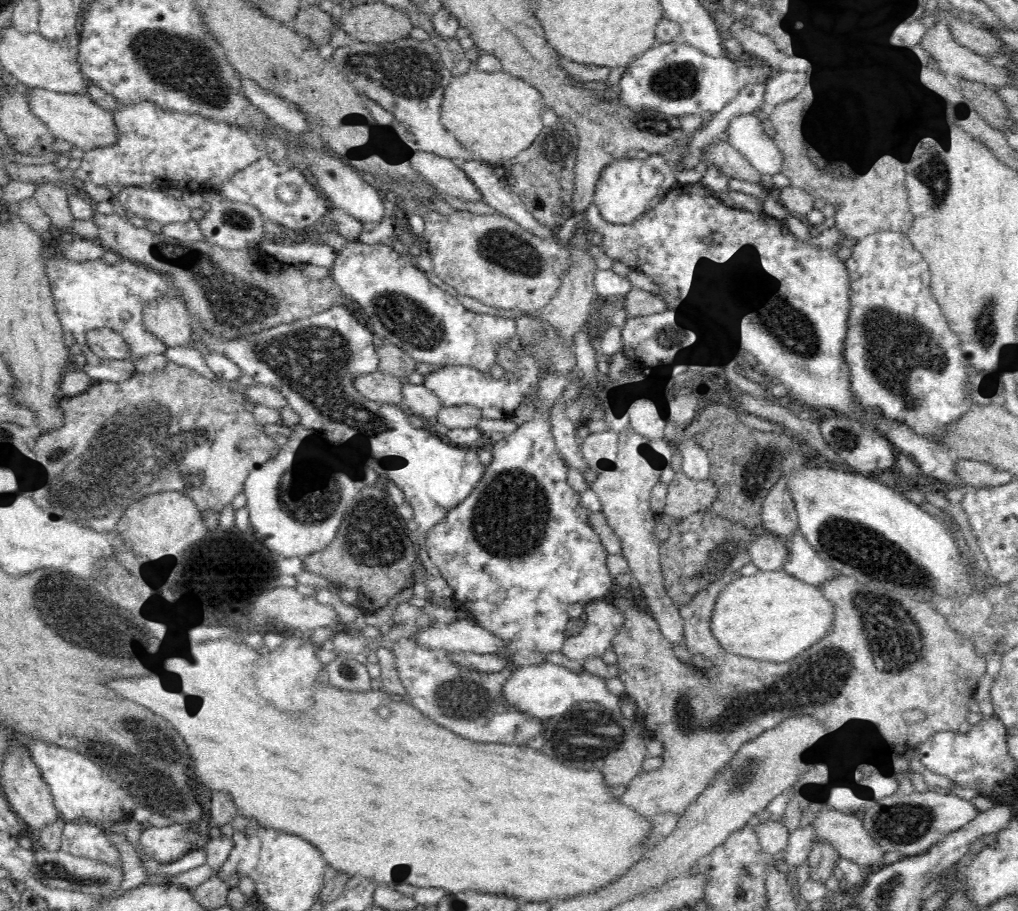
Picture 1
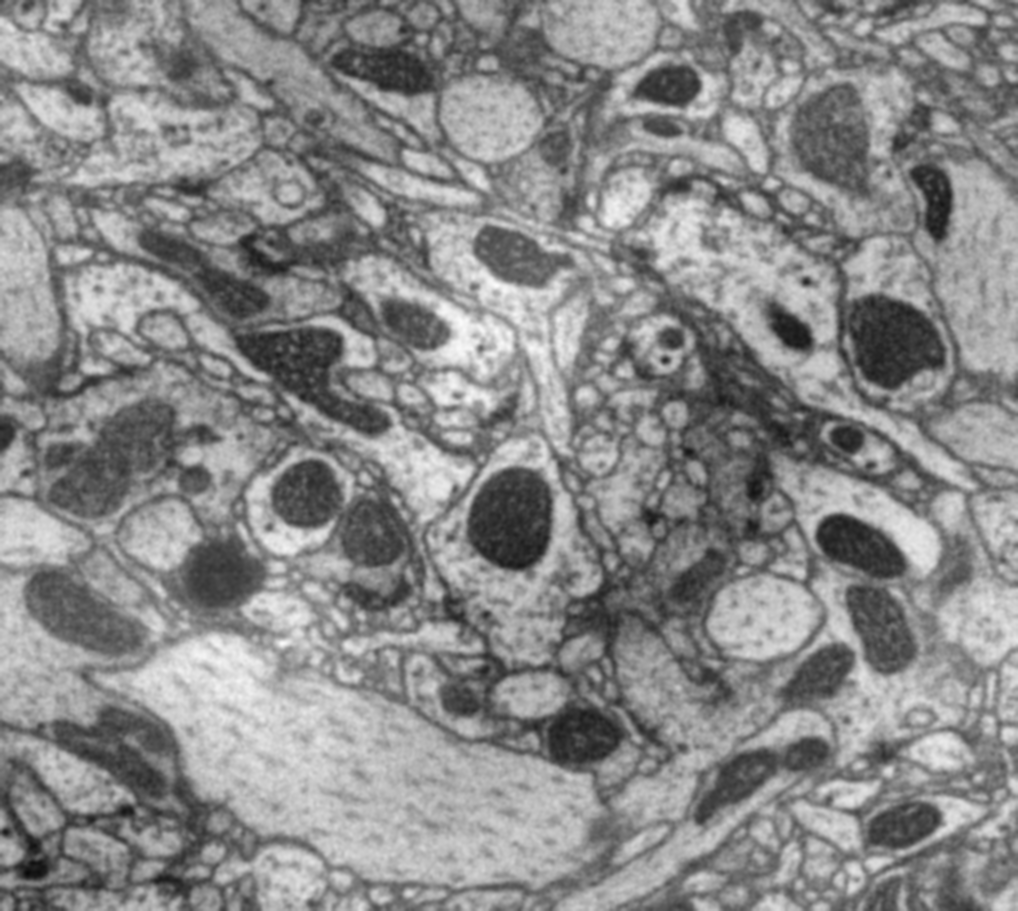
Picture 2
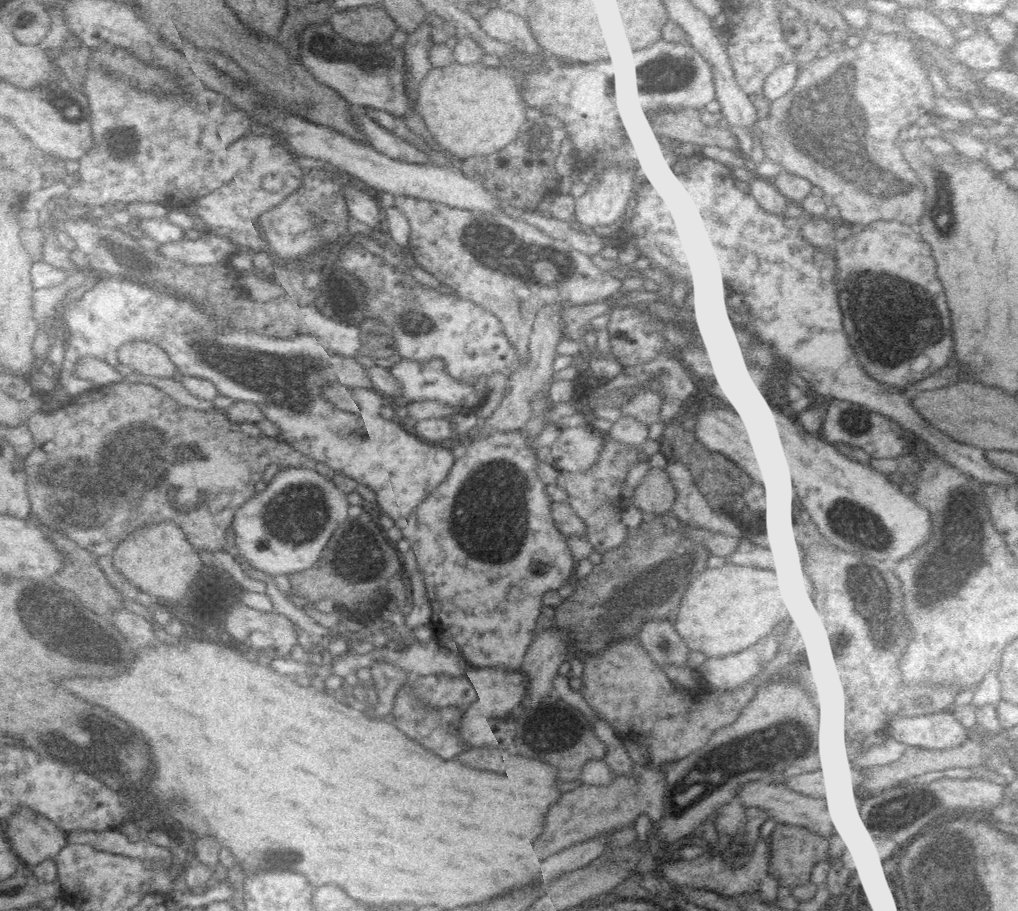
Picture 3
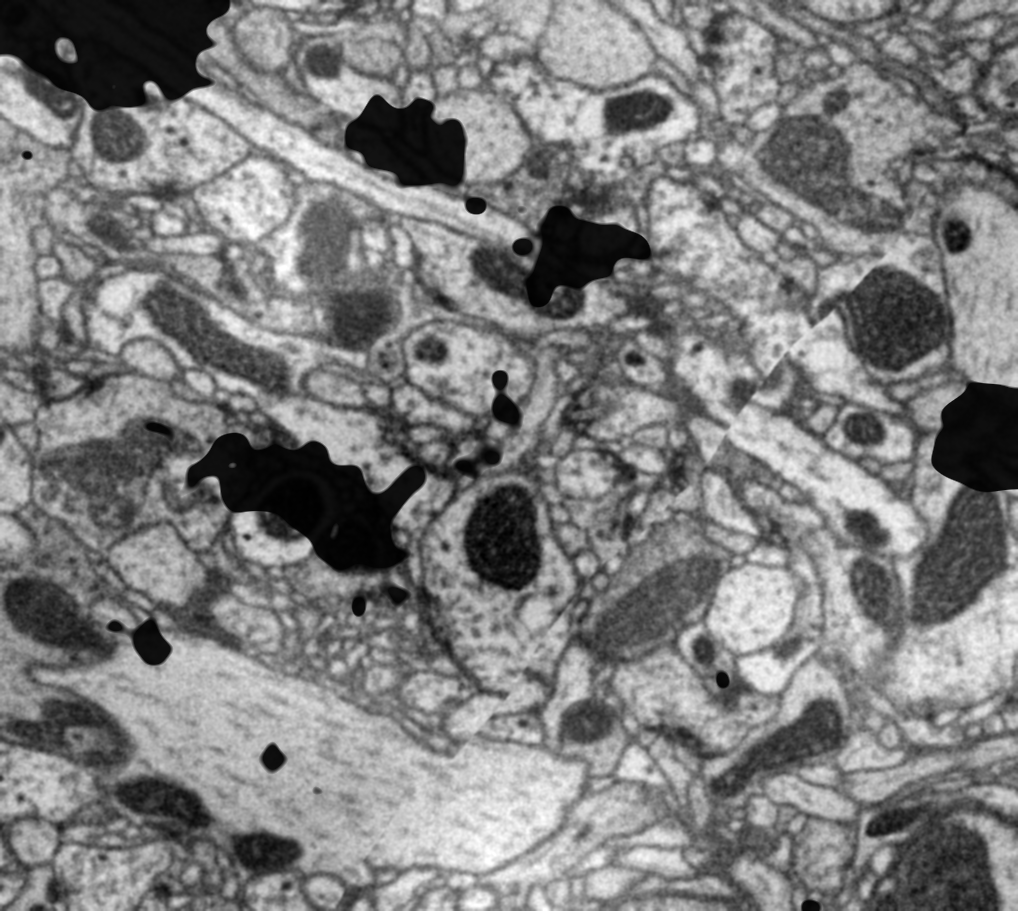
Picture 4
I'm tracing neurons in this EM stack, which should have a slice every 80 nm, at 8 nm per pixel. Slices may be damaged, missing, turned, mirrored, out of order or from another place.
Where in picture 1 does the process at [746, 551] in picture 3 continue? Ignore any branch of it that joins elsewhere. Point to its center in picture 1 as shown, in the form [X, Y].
[805, 563]

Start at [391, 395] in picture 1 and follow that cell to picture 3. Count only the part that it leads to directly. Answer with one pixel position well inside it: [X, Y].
[344, 372]

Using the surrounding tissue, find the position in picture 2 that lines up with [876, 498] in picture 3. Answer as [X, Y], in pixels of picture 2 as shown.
[874, 515]

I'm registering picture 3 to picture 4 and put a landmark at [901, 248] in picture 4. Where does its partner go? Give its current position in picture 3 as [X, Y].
[895, 243]

